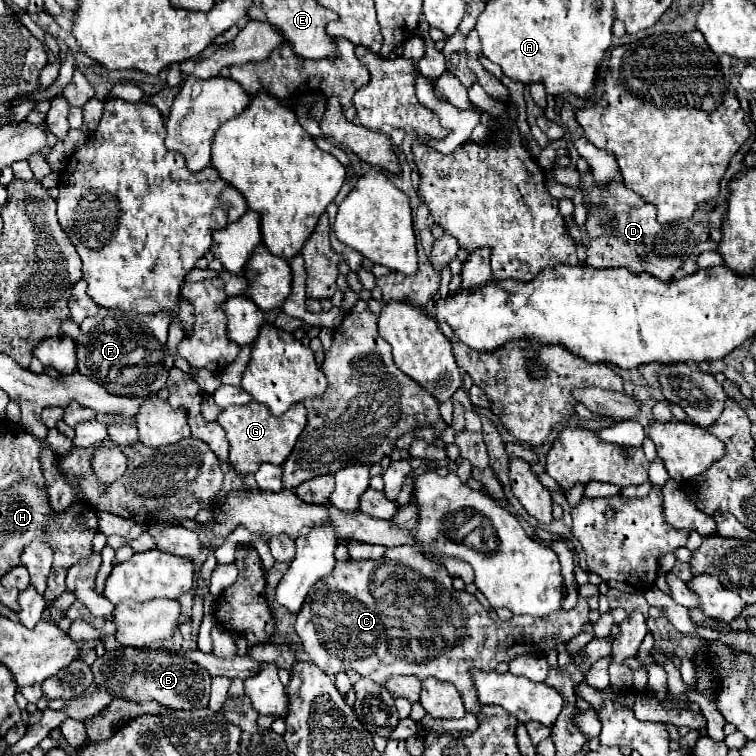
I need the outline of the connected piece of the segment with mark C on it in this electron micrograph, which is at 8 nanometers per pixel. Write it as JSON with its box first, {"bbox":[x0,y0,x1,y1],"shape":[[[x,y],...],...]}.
{"bbox":[296,545,590,715],"shape":[[[398,545],[386,549],[384,557],[374,561],[338,561],[334,571],[310,589],[306,603],[296,617],[296,633],[308,657],[326,675],[338,675],[354,669],[362,677],[370,677],[376,683],[384,683],[390,675],[416,675],[420,679],[436,677],[440,681],[452,681],[458,685],[466,709],[478,715],[482,705],[476,685],[472,683],[472,669],[494,671],[500,661],[510,663],[518,655],[556,651],[560,643],[576,637],[588,621],[590,607],[582,595],[578,595],[574,609],[560,609],[560,613],[552,613],[552,617],[512,617],[510,621],[492,619],[474,595],[452,587],[452,577],[444,567],[428,561],[428,557],[412,545]]]}

